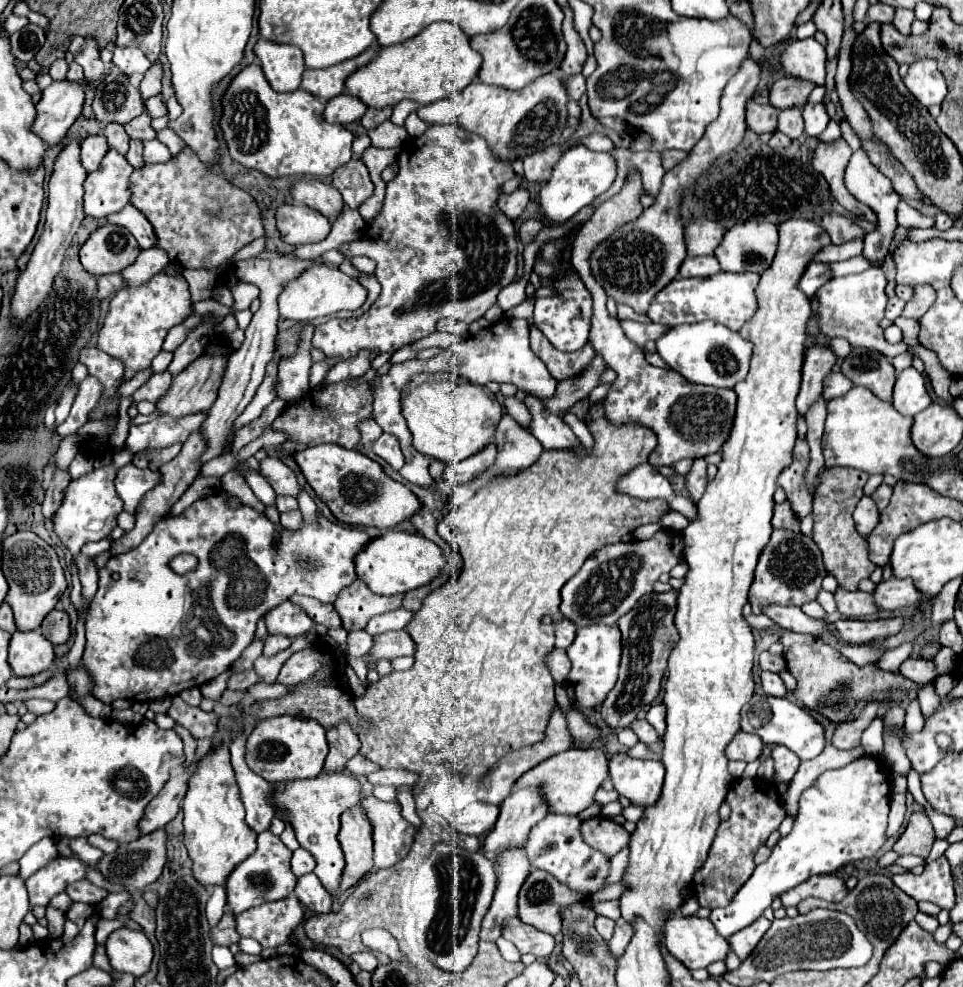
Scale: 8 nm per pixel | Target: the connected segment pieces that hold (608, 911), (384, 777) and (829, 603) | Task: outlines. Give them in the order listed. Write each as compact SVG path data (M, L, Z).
M609 900L609 902L597 902L593 904L593 910L597 914L603 914L603 916L609 916L609 918L619 918L621 912L617 910L617 902L619 900Z
M380 769L367 776L369 782L373 785L391 785L395 788L402 785L412 786L418 776L413 772L398 769Z
M821 590L821 592L817 594L817 602L823 606L823 610L825 610L827 614L835 614L835 612L837 612L835 596L833 596L831 592L827 592L827 590Z

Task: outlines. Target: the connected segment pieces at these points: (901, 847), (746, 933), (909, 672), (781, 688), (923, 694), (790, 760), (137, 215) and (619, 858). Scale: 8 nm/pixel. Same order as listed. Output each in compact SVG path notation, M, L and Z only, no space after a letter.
M915 812L909 818L905 832L895 842L893 850L897 854L915 854L915 856L927 858L931 852L933 840L935 840L935 832L929 818L923 812Z
M761 916L757 922L753 922L751 926L747 926L745 930L739 930L737 934L733 934L729 938L729 946L731 950L743 960L745 956L749 956L749 952L759 944L759 940L763 938L763 934L769 930L771 920L767 920L765 916Z
M907 658L901 666L899 666L899 674L905 678L911 678L915 682L931 682L937 678L933 662L925 662L925 660L915 660L915 658Z
M761 672L761 686L769 696L785 696L787 692L783 680L775 672Z
M925 686L919 694L917 694L917 700L921 704L921 712L925 718L929 718L929 714L933 714L933 710L937 708L937 704L941 704L941 696L937 696L935 688L931 686Z
M775 746L773 750L773 760L775 760L775 776L773 776L773 784L789 784L793 774L797 772L801 760L797 758L797 754L793 754L789 748L785 746Z
M127 204L121 212L109 214L107 220L111 224L125 226L137 238L141 250L149 250L149 248L153 248L157 244L157 236L153 234L153 226L149 226L149 220L131 204Z
M625 846L625 850L621 850L619 854L615 854L611 858L611 872L609 872L607 882L609 884L619 882L623 878L623 874L625 874L627 866L629 866L629 846Z

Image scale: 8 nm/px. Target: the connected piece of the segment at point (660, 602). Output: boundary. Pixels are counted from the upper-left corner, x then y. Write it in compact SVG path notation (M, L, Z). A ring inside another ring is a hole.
M677 592L645 594L637 600L637 606L629 614L621 616L619 630L623 634L623 658L619 666L619 680L601 704L601 716L611 728L627 728L645 704L651 704L659 694L663 674L667 670L667 656L677 642L677 630L673 626Z

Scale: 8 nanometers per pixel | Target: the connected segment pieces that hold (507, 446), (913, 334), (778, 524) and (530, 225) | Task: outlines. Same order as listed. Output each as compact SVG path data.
M507 414L501 418L501 422L497 426L495 442L497 442L497 450L499 450L497 458L489 470L477 474L477 478L473 478L467 484L467 488L471 492L485 488L497 476L511 478L513 474L527 470L529 466L533 466L537 462L537 458L543 452L543 446L537 442L537 438L531 432L527 432L525 428L521 428Z
M899 316L899 318L895 320L895 324L903 330L903 340L905 340L905 344L907 344L907 346L917 344L919 322L915 322L915 320L911 320L911 318L903 318L903 316Z
M789 502L775 504L773 528L775 530L799 530L799 520L793 516L793 512L789 508Z
M535 220L535 222L523 222L523 224L521 224L521 228L519 228L521 242L525 242L525 244L527 244L527 242L531 242L531 238L533 238L541 228L543 228L543 224L541 224L541 222L537 222L537 220Z

